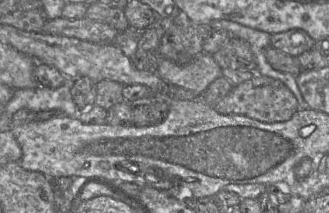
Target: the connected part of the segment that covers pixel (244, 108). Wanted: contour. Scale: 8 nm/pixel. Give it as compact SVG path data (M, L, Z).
M257 73L253 78L234 86L212 107L223 115L244 115L265 123L288 121L299 110L296 97L285 84L278 79Z

